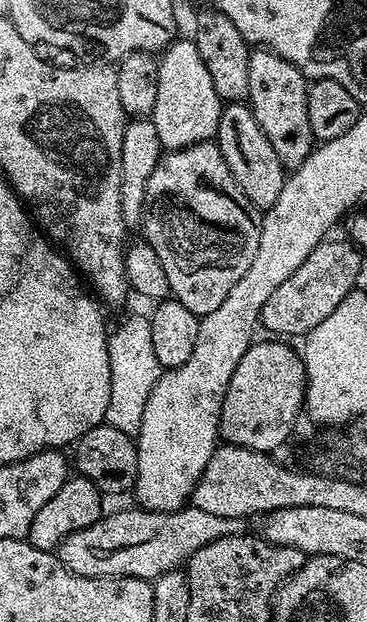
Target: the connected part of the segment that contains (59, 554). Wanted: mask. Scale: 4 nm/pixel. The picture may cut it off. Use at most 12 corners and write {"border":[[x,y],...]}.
{"border":[[140,506],[67,534],[80,576],[154,581],[246,521]]}

